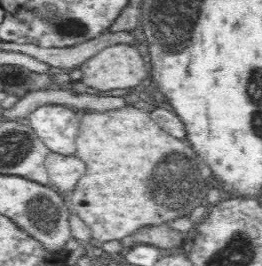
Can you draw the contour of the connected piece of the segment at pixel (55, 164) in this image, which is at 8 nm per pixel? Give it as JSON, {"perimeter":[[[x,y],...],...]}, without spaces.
{"perimeter":[[[50,152],[45,157],[45,171],[49,176],[49,185],[55,185],[62,191],[71,193],[79,177],[83,175],[83,163],[77,156],[60,156]]]}

